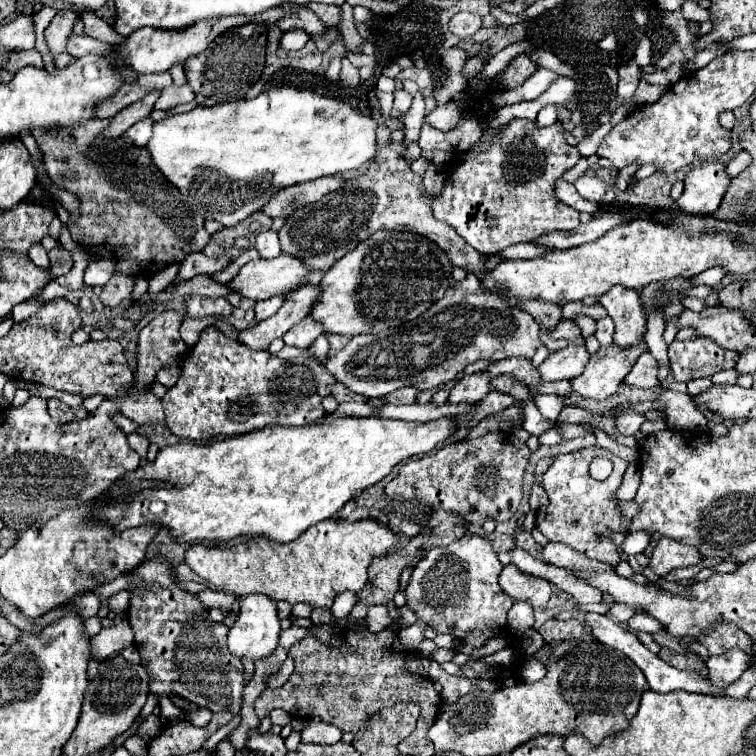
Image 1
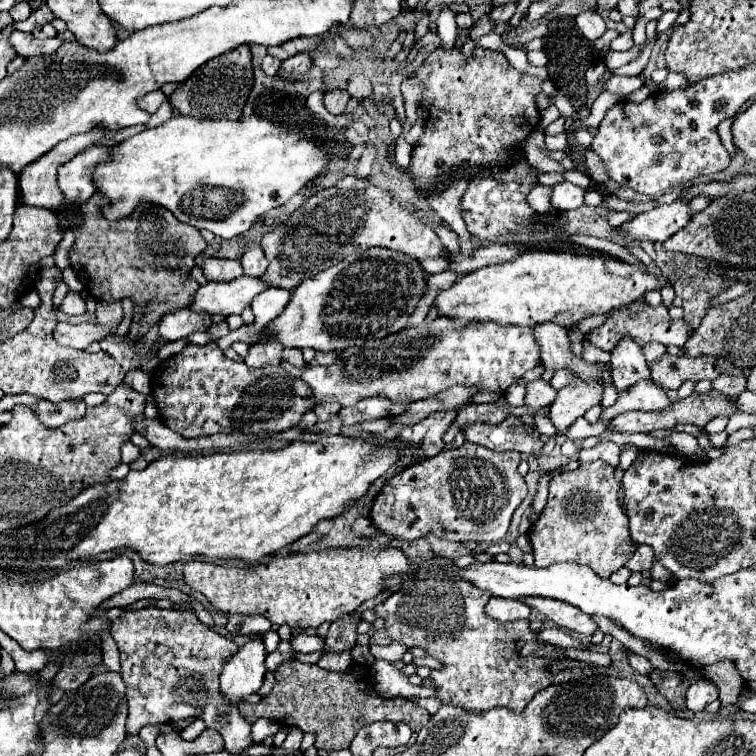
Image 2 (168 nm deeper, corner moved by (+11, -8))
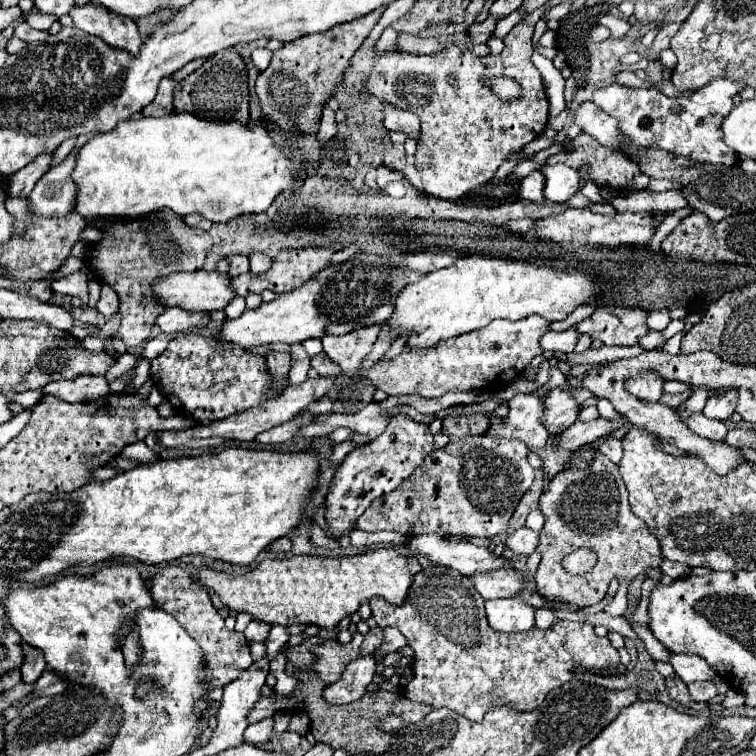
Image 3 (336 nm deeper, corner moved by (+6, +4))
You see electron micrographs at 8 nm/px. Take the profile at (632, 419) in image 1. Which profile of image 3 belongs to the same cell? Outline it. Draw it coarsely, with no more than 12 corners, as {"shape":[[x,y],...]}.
{"shape":[[615,436],[607,438],[599,452],[611,462],[619,464],[623,456],[621,440]]}

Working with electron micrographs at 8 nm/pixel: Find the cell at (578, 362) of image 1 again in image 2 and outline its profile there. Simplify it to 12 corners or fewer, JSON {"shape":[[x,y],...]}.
{"shape":[[542,378],[526,384],[528,414],[550,406],[556,390]]}

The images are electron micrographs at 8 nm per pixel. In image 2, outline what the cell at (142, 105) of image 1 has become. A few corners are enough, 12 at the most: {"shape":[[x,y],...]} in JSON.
{"shape":[[102,128],[60,142],[18,174],[28,206],[56,210],[56,172],[104,136]]}

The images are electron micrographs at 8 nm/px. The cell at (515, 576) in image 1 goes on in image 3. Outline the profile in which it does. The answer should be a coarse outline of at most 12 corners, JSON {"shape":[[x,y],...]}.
{"shape":[[523,598],[487,600],[485,610],[497,632],[525,632],[535,608]]}

